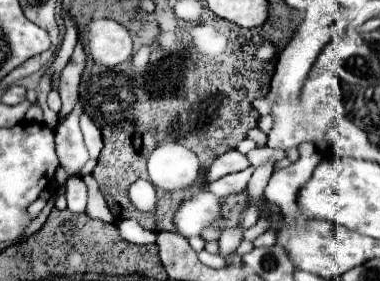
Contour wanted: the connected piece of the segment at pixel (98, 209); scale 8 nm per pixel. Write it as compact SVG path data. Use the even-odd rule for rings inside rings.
M89 173L89 175L83 175L81 179L87 183L87 191L89 191L89 195L91 195L89 205L87 205L87 215L89 215L89 217L95 217L95 219L103 219L103 221L111 221L111 223L115 223L115 217L113 217L111 211L107 209L105 199L101 197L99 187L97 187L93 175Z

